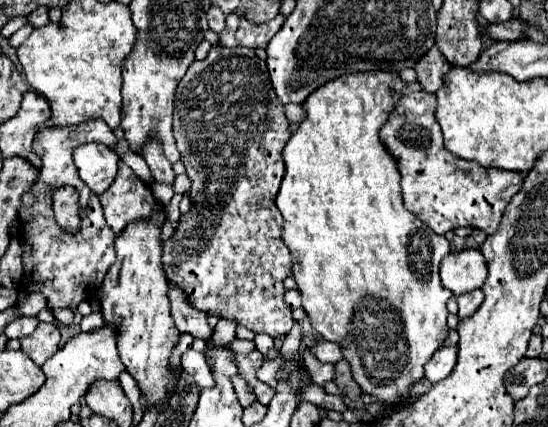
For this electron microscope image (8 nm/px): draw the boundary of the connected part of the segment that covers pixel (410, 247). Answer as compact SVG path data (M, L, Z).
M368 71L360 75L342 75L336 81L332 79L332 83L324 83L324 87L318 87L312 95L308 95L308 99L302 103L306 111L306 119L300 123L298 131L290 137L290 141L286 143L282 151L286 173L284 173L282 187L276 197L276 205L284 217L282 237L284 237L284 243L288 243L288 249L292 251L292 261L294 261L292 275L298 283L298 291L302 293L302 307L308 313L312 327L320 335L324 335L324 339L334 341L340 347L344 347L342 349L344 359L350 361L354 379L362 387L362 391L388 403L406 399L410 385L416 379L424 377L426 361L442 345L442 339L446 333L446 317L448 317L446 303L452 295L452 291L448 291L440 283L440 277L438 277L440 261L450 253L450 243L444 235L436 235L434 231L428 231L428 227L424 227L424 223L420 223L416 215L406 211L404 201L402 201L402 189L400 189L400 169L396 169L396 159L392 159L390 151L384 149L382 139L380 139L380 127L384 127L384 121L388 121L388 115L396 109L396 101L400 99L404 87L406 87L406 81L402 81L398 73Z

